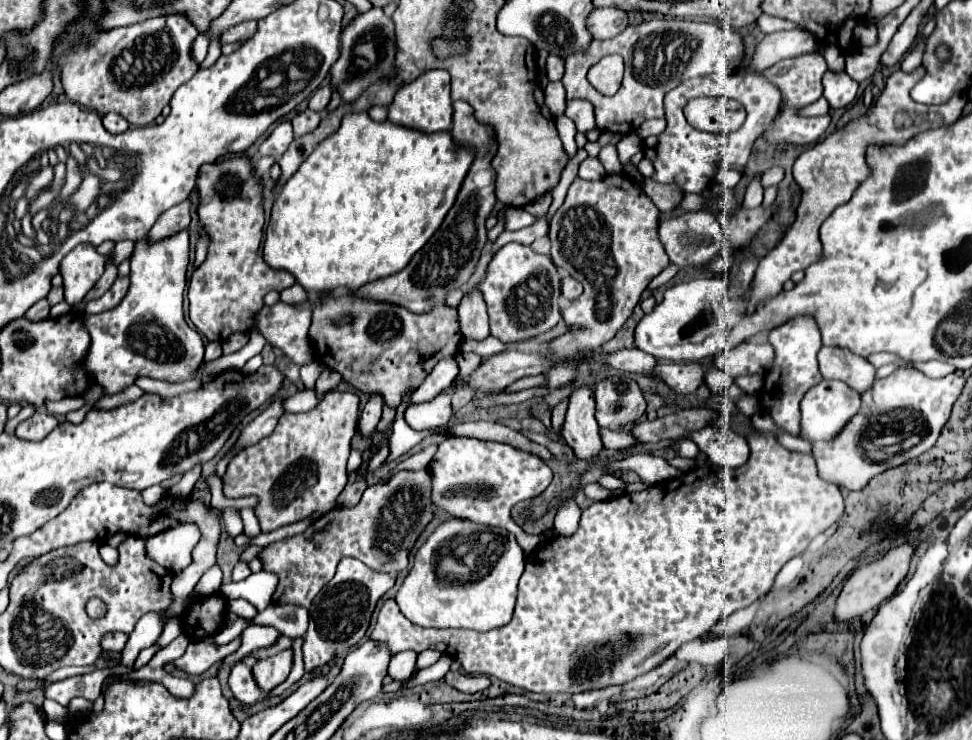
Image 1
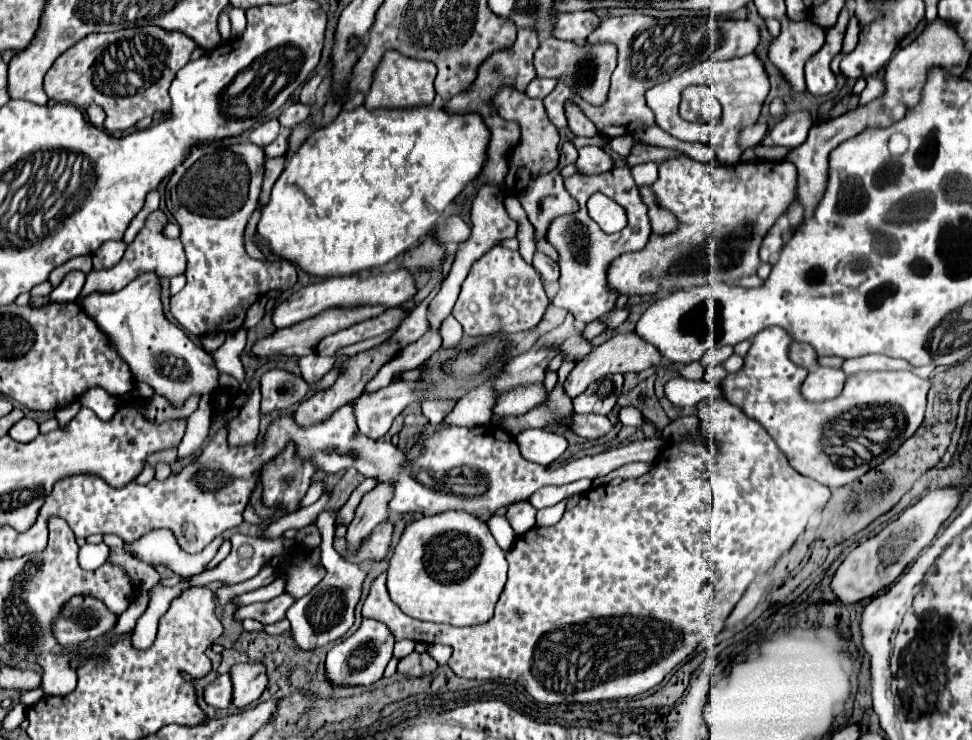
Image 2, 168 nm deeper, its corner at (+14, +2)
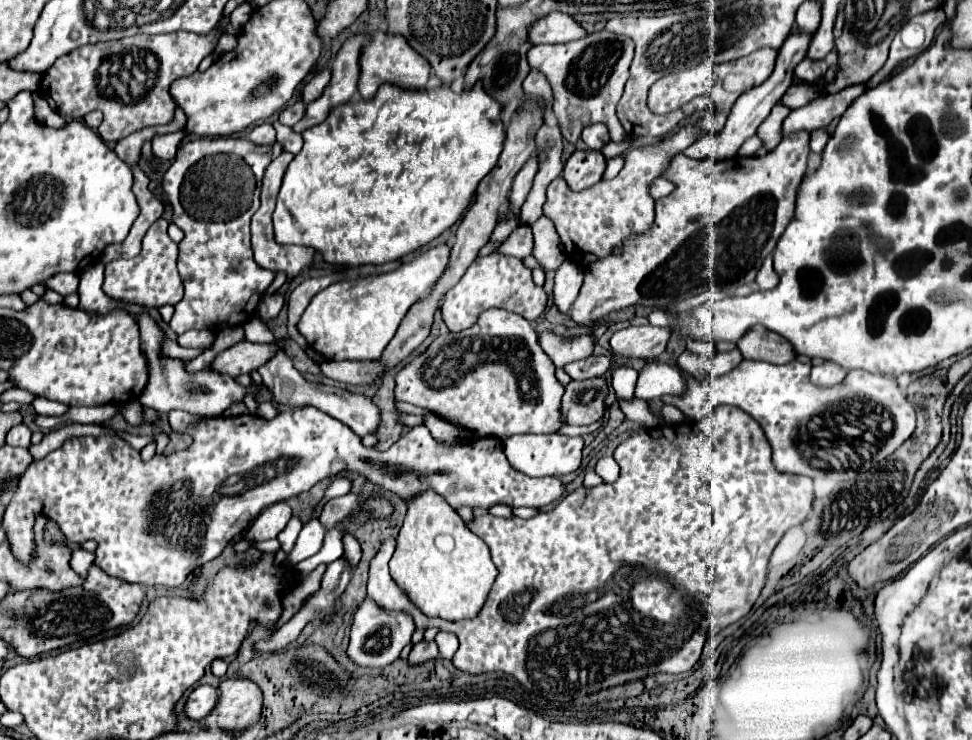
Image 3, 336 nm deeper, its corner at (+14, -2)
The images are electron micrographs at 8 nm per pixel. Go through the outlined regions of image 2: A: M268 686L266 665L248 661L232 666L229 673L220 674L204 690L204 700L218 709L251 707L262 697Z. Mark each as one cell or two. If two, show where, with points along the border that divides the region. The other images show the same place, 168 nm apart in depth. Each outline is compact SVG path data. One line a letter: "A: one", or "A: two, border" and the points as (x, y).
A: two, border (229, 672), (232, 684), (233, 706)

